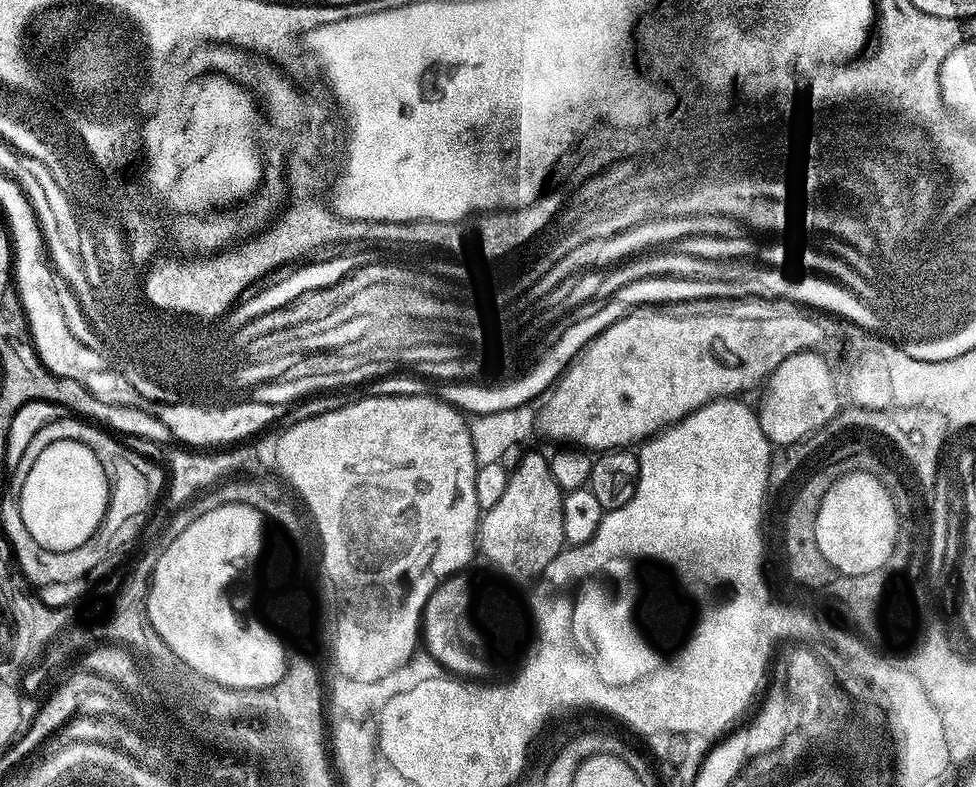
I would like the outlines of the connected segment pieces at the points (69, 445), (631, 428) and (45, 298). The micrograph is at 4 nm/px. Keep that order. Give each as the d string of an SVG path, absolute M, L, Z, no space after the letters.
M58 441L36 452L30 474L22 486L20 504L26 530L39 546L50 551L70 551L87 545L99 533L108 512L110 481L94 450L82 442Z
M669 304L633 307L631 312L625 312L609 328L602 330L602 334L598 334L598 338L594 338L588 345L581 348L579 356L569 364L564 375L556 381L554 387L547 393L546 399L539 405L538 432L544 436L549 436L552 440L561 440L559 442L561 445L583 446L588 450L593 450L592 448L596 448L595 450L611 450L639 445L661 429L675 424L677 420L683 419L688 413L710 403L717 397L735 397L737 394L742 394L738 392L746 391L748 384L763 385L771 376L772 371L790 354L821 349L826 336L828 337L827 331L823 325L821 327L816 321L805 315L799 312L794 316L743 319L741 316L732 316L731 313L716 308L672 310Z
M8 178L4 184L4 216L6 227L14 245L14 285L20 293L21 306L28 320L28 330L34 347L37 350L37 360L41 360L55 376L70 378L74 382L86 382L86 376L92 372L110 372L116 366L106 358L83 345L74 338L68 326L65 315L62 314L61 303L58 302L57 291L54 290L54 272L46 255L44 233L36 220L36 212L21 185L15 179Z

